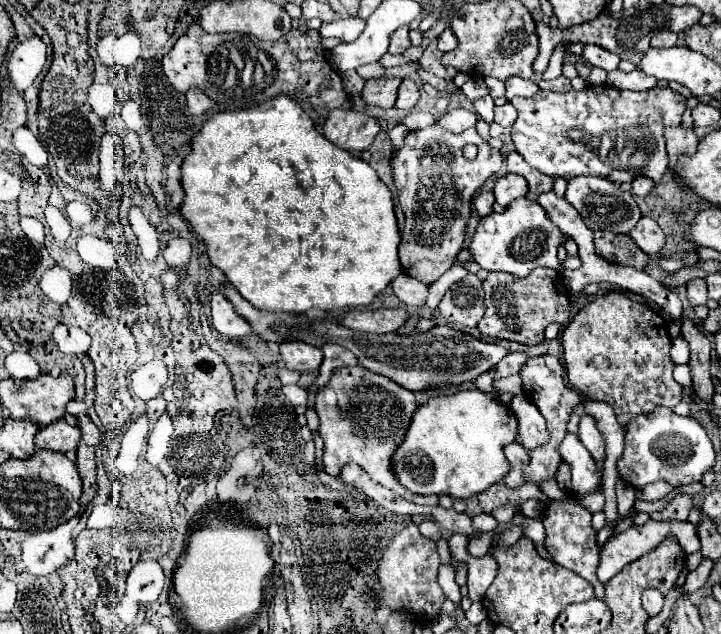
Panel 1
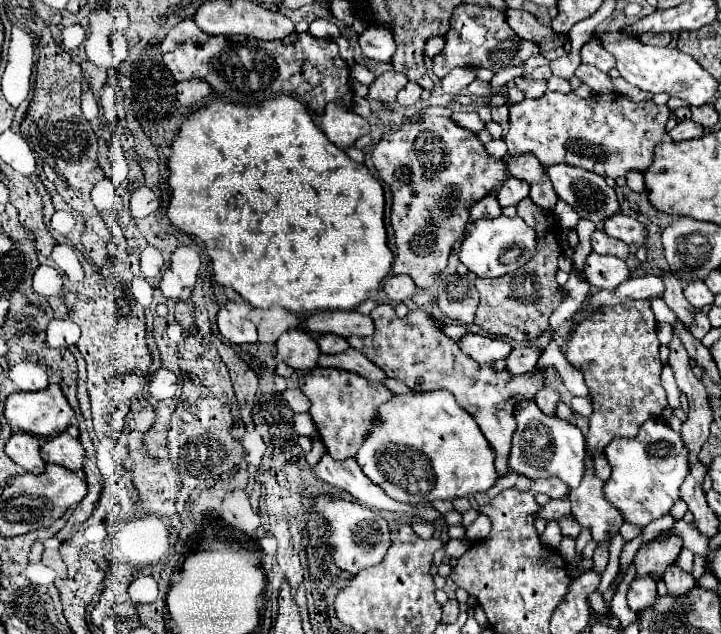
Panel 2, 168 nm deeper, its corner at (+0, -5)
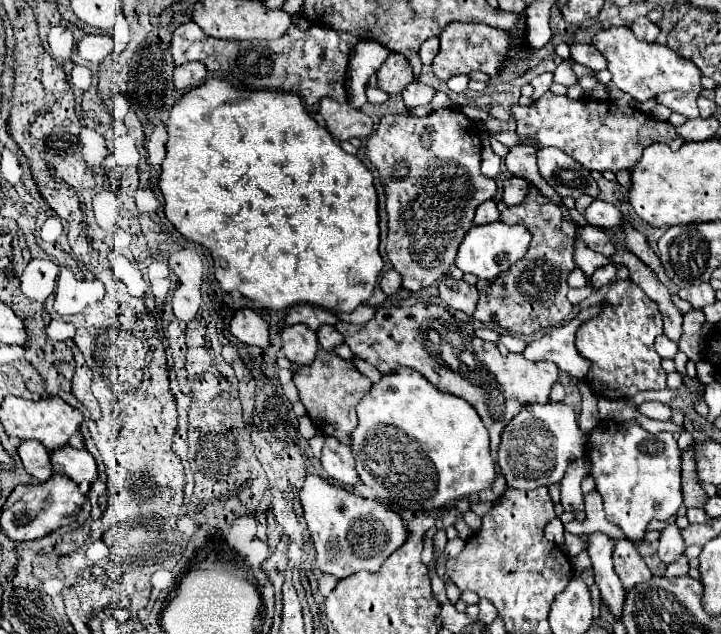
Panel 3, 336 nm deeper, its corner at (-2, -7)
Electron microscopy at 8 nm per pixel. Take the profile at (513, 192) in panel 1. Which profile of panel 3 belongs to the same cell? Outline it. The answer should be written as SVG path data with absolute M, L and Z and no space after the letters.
M510 177L504 181L504 191L502 191L502 201L510 207L510 205L518 205L522 203L522 199L526 197L528 191L528 181L520 179L520 177Z

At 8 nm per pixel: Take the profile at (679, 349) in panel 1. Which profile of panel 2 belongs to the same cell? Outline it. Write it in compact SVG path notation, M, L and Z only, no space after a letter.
M666 363L664 369L662 369L662 387L666 387L666 393L668 393L668 403L672 409L678 409L680 407L680 401L678 401L678 387L676 387L676 381L674 381L674 371L672 367Z

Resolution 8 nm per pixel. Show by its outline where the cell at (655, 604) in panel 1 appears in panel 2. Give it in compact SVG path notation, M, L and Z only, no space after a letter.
M640 577L634 579L630 583L630 591L628 591L628 605L630 609L648 609L656 603L656 581L652 577Z

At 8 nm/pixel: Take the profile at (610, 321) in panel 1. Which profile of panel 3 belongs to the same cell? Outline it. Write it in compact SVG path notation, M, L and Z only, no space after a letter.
M618 279L608 289L600 307L602 311L584 321L576 331L580 355L592 361L590 375L586 377L590 389L604 399L626 399L646 389L666 389L666 373L654 351L654 339L664 329L658 305L630 279Z

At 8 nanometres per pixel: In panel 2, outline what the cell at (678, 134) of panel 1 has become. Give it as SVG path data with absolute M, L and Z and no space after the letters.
M678 121L674 129L668 131L668 135L674 141L684 141L684 139L694 139L694 137L702 137L704 135L704 127L696 125L694 121Z

